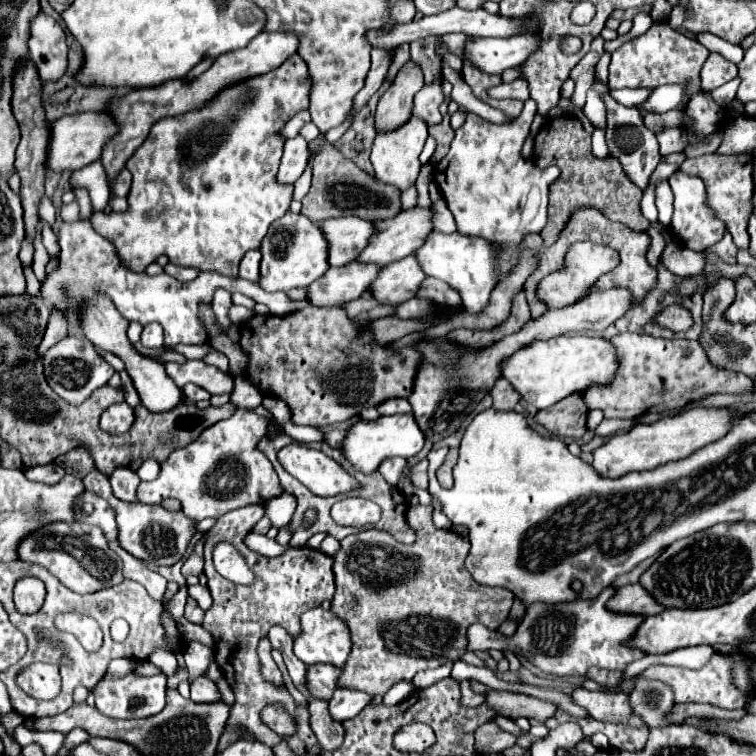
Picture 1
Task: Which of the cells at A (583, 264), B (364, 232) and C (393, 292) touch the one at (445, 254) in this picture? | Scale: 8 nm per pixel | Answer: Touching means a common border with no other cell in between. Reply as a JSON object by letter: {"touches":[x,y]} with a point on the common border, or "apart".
{"A":"apart","B":"apart","C":{"touches":[420,265]}}

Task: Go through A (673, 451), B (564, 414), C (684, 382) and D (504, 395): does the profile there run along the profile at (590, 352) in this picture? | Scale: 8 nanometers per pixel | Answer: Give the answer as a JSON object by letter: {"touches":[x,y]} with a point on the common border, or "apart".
{"A":"apart","B":{"touches":[560,400]},"C":{"touches":[613,374]},"D":{"touches":[513,387]}}

